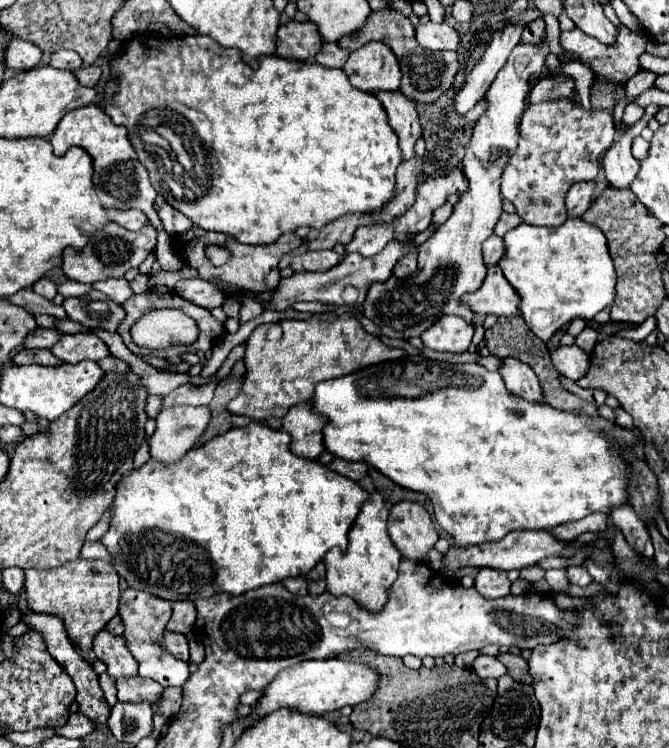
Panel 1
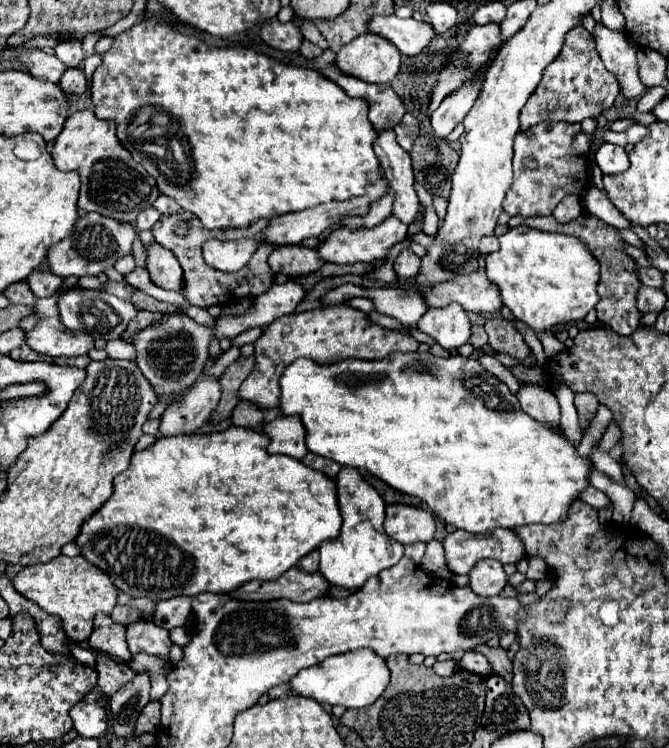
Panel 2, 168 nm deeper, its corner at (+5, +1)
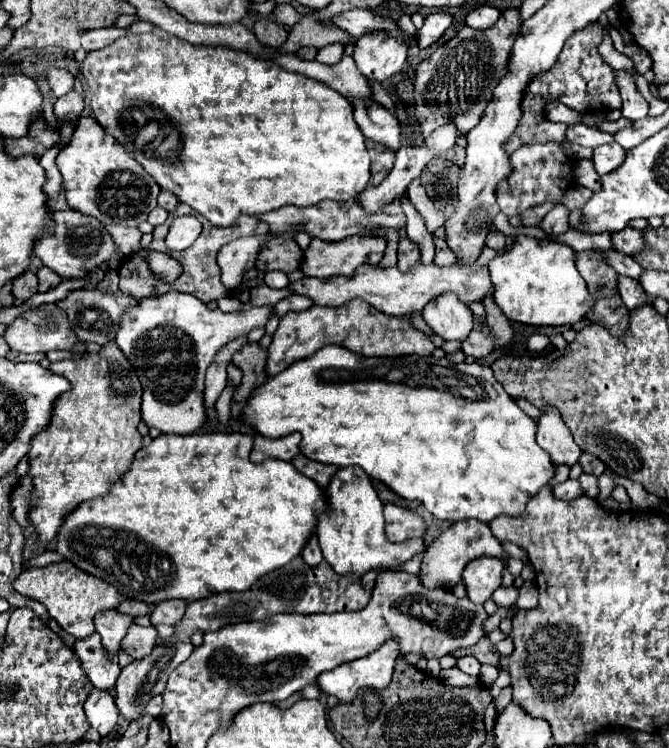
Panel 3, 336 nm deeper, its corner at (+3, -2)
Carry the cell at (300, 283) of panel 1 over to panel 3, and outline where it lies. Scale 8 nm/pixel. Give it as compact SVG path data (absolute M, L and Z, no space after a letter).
M179 291L143 297L135 307L125 311L117 331L117 345L135 367L141 381L141 417L147 427L155 427L163 433L195 433L205 423L205 369L215 353L231 339L247 335L255 327L265 327L271 315L271 305L223 313L219 309L209 309L193 295Z

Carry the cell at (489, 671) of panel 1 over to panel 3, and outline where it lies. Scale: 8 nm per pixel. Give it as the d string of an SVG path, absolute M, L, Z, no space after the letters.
M465 655L461 659L457 659L457 667L467 673L467 675L479 675L479 661L473 657L473 655Z

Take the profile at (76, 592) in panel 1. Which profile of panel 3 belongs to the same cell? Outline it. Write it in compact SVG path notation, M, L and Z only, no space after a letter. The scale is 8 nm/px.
M59 561L51 563L47 567L33 567L33 569L23 569L23 573L13 581L13 587L17 593L35 599L43 603L49 611L49 615L61 625L63 631L79 637L87 637L95 631L93 627L93 615L103 611L103 609L117 609L119 603L123 601L123 595L109 583L73 567L69 561Z

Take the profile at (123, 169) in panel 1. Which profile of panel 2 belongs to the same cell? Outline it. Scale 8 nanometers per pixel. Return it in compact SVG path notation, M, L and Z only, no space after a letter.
M81 110L71 114L59 136L51 142L51 156L59 170L77 170L81 176L79 208L85 212L97 212L107 218L133 222L137 212L149 208L159 190L155 178L137 164L131 154L121 146L115 136L115 124L111 120L101 120L93 110Z

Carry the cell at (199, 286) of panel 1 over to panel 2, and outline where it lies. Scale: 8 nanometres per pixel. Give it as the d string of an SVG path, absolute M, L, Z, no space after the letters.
M157 242L147 246L147 270L151 274L151 282L159 288L183 292L183 270L177 258Z

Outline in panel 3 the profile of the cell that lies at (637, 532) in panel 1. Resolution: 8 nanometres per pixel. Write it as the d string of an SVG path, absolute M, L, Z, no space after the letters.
M565 481L565 483L559 483L553 487L553 495L557 499L563 499L563 501L571 501L575 497L581 495L581 487L579 487L579 481Z

